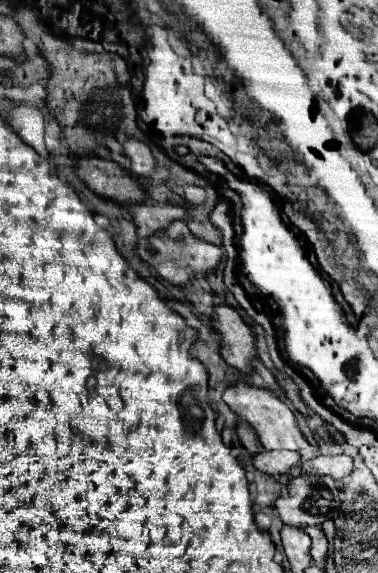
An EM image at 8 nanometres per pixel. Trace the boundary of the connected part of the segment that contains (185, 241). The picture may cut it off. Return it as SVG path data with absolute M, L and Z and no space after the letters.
M176 220L170 226L162 228L160 232L148 236L148 238L140 238L136 242L136 254L148 262L164 280L168 280L170 284L182 286L186 284L192 276L208 276L216 264L220 264L222 260L222 248L208 244L204 240L198 240L190 234L190 230L186 228L184 222Z

